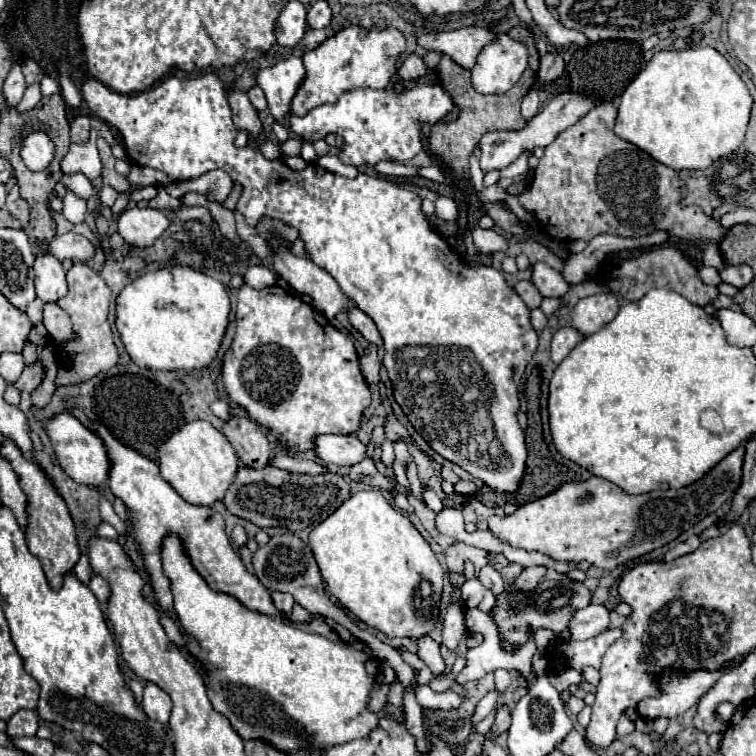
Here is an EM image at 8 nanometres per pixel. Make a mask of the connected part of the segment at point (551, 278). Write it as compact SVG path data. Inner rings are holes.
M542 262L532 264L530 282L540 290L544 298L560 298L568 290L568 282L562 278L562 274Z

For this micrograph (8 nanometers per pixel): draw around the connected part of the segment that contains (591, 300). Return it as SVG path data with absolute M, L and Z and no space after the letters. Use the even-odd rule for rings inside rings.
M602 292L596 296L582 298L574 306L572 326L576 326L576 330L580 330L582 336L590 336L598 332L604 324L614 320L614 316L618 314L618 308L620 304L612 292Z

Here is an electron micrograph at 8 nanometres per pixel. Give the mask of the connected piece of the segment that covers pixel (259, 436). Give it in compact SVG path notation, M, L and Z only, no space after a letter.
M230 416L230 420L226 420L222 426L222 434L246 466L268 466L268 460L272 458L272 448L262 426L258 426L246 416Z

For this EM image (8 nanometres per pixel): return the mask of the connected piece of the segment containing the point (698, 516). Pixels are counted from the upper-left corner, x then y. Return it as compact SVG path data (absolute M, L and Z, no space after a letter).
M744 446L736 448L730 452L720 464L716 464L702 480L680 488L680 490L654 490L646 494L626 494L622 488L616 484L590 476L588 480L580 482L564 482L558 490L552 494L526 502L518 506L518 510L510 516L490 516L488 518L488 530L500 538L502 542L510 544L512 548L524 548L528 552L536 550L540 554L550 556L552 560L558 562L588 562L596 568L602 570L614 570L630 560L636 560L660 546L666 546L668 542L676 540L682 532L698 524L704 516L714 514L718 508L722 508L726 502L732 500L736 488L740 486L740 476L742 476L742 462L744 462Z

